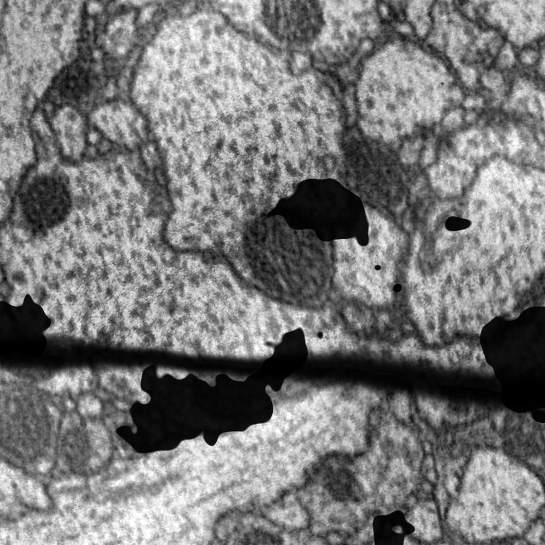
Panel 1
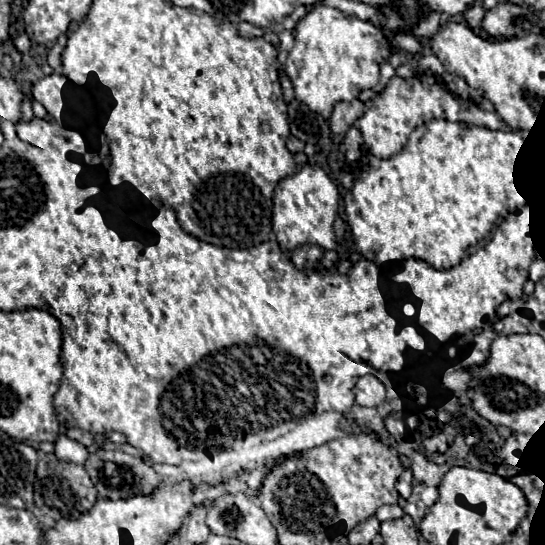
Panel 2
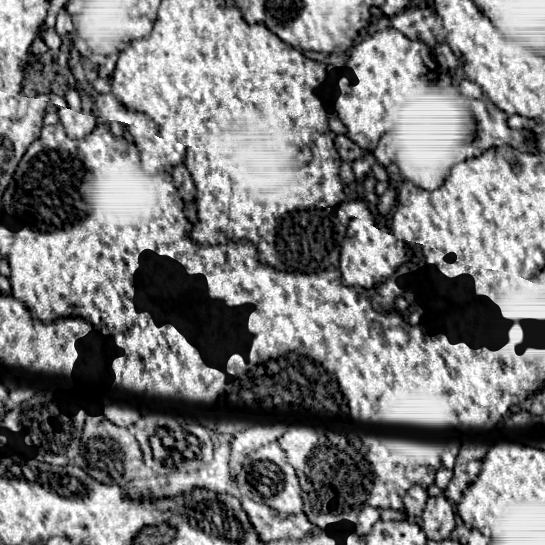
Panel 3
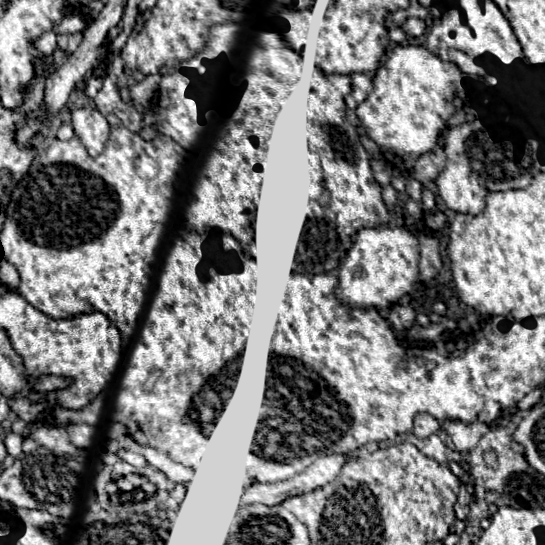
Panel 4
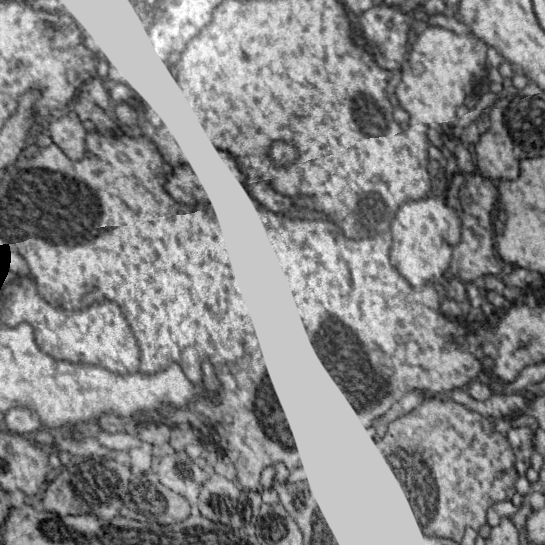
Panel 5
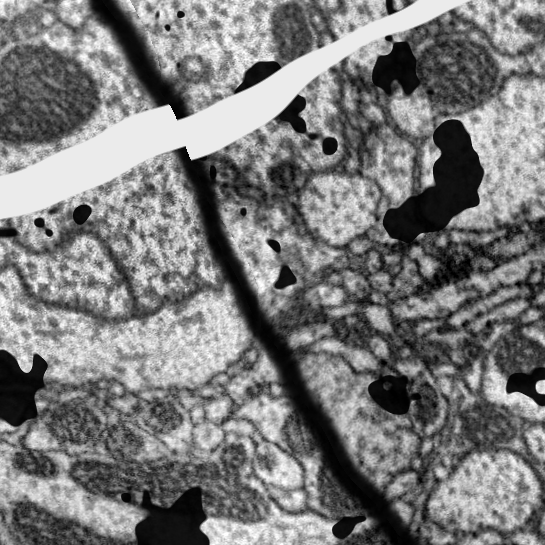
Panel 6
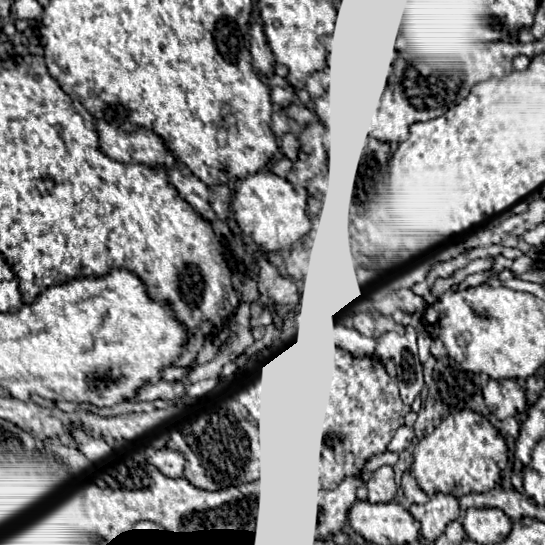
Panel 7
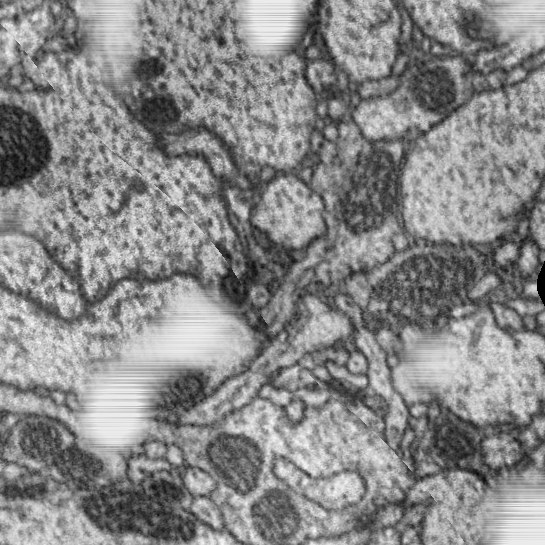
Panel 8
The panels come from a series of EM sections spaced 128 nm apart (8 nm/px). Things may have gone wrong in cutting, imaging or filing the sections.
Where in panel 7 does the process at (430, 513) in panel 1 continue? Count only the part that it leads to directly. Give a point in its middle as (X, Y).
(381, 486)

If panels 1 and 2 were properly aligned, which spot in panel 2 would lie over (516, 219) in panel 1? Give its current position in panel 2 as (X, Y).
(457, 174)

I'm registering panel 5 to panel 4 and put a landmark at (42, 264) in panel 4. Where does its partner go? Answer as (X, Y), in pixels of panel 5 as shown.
(60, 263)

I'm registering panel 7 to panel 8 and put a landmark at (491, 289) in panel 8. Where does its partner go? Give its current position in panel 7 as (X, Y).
(479, 241)

